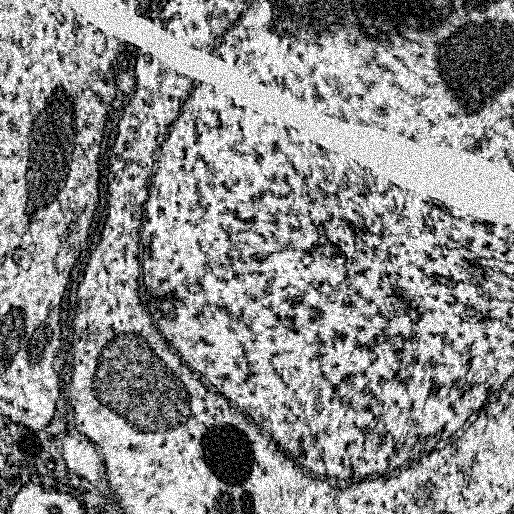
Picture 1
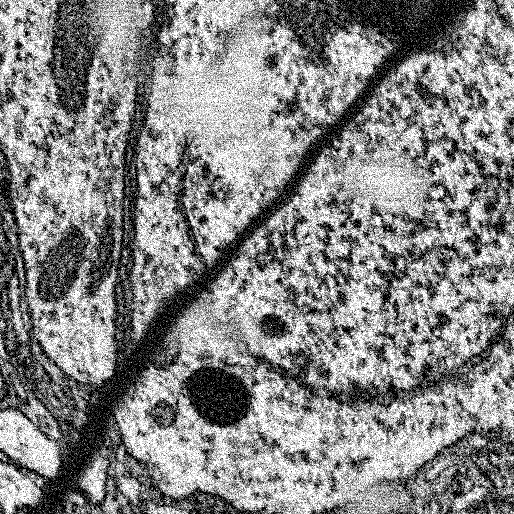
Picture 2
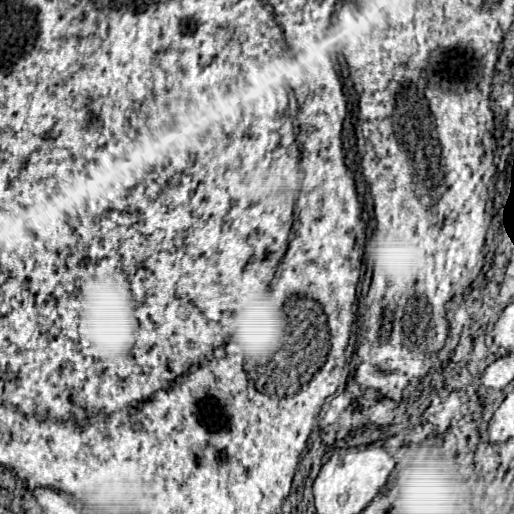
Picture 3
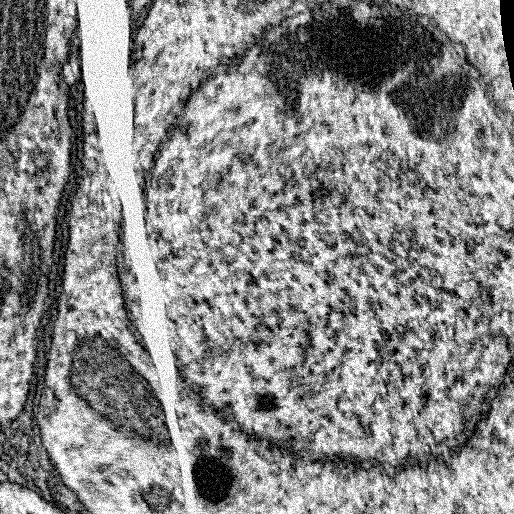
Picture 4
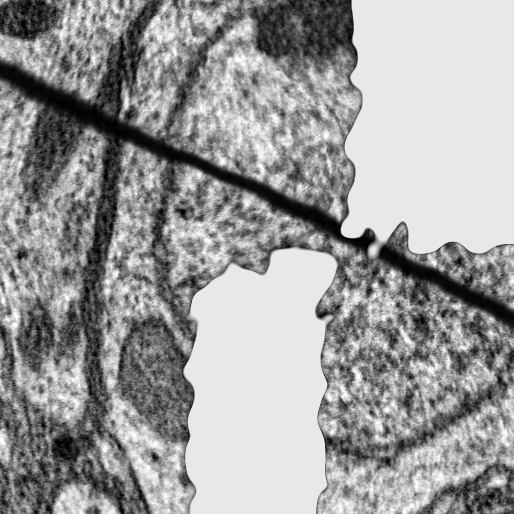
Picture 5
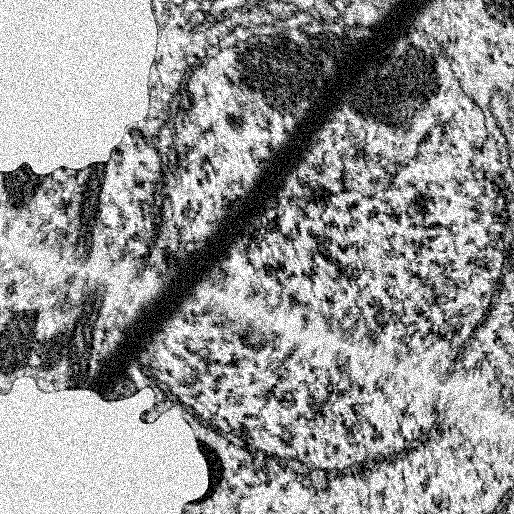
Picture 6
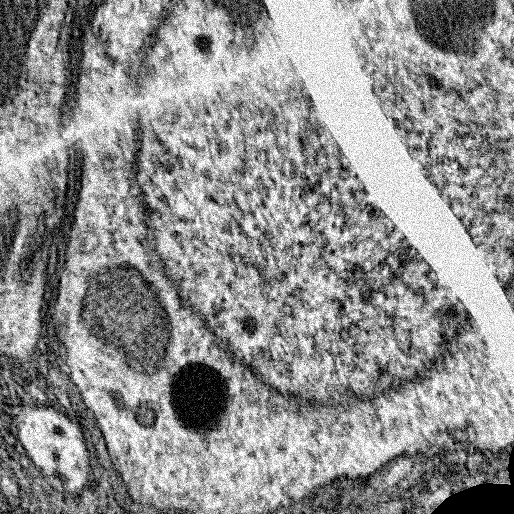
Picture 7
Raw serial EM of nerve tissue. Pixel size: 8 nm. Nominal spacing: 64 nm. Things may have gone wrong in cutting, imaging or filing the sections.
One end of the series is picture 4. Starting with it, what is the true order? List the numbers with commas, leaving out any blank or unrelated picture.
4, 2, 7, 6, 5, 1, 3

